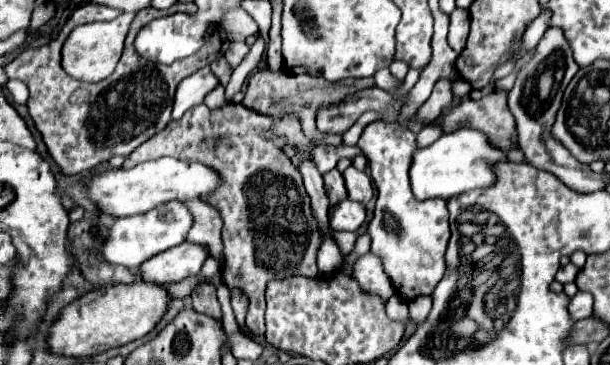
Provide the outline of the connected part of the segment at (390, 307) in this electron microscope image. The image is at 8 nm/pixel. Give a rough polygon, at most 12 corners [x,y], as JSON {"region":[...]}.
{"region":[[399,295],[385,303],[387,317],[409,323],[407,305]]}

